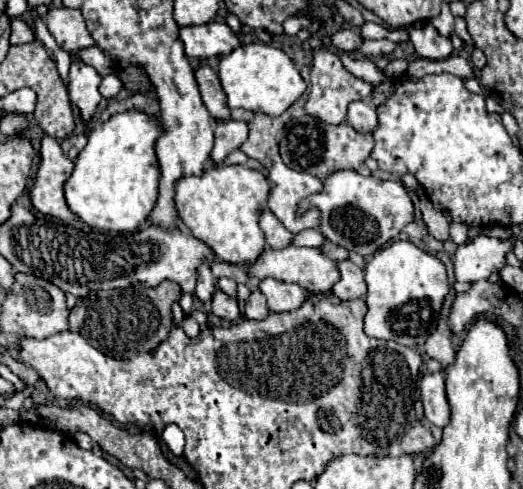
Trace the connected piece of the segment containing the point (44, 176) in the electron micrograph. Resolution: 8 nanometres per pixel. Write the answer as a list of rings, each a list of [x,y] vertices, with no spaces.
[[[46,136],[40,146],[40,166],[36,172],[36,182],[30,192],[32,204],[38,212],[60,218],[64,222],[78,220],[78,216],[68,208],[64,200],[64,180],[72,176],[74,162],[62,152],[58,140]]]

